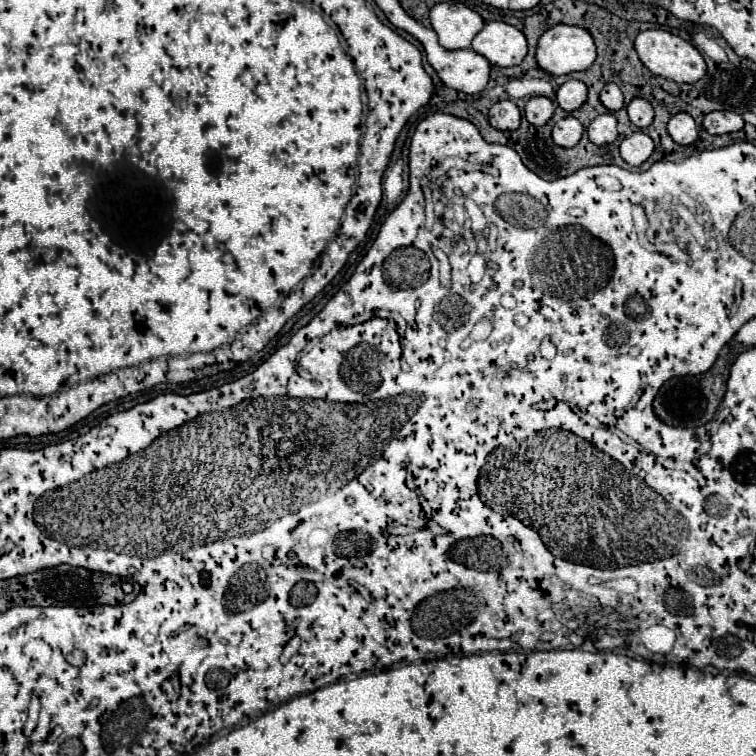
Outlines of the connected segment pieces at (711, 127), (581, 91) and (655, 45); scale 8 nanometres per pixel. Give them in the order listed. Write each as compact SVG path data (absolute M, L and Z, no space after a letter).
M713 111L713 113L707 113L703 119L703 129L711 135L725 135L725 133L741 131L743 125L745 123L741 115L731 113L731 111Z
M571 79L557 89L557 103L567 113L579 109L585 101L587 101L587 87L583 81Z
M661 29L641 31L635 39L635 49L637 49L637 55L643 61L643 65L653 75L671 79L675 83L695 83L705 75L705 69L707 69L701 53L691 43L687 43L685 39L681 39L669 31L661 31Z

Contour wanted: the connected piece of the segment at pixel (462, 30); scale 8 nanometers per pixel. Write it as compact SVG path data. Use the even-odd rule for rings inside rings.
M439 3L429 13L431 27L443 49L469 49L473 37L483 29L485 21L479 13L463 3Z

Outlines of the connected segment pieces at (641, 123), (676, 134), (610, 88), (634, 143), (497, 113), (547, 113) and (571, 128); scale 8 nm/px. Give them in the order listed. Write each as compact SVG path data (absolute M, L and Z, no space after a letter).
M633 99L627 105L627 113L629 113L631 123L639 129L647 129L653 123L653 107L645 99Z
M677 113L667 123L667 131L671 139L679 145L691 145L697 141L697 125L689 113Z
M607 83L601 91L601 103L609 109L609 111L619 111L623 107L623 93L615 83Z
M637 131L631 137L625 137L621 141L619 149L621 149L621 157L629 165L639 167L639 165L643 165L651 157L651 153L653 153L653 141L651 141L651 137L647 133Z
M511 99L497 101L489 109L489 123L499 131L515 131L521 123L521 113Z
M531 97L525 105L525 117L535 127L543 127L553 117L553 111L555 107L549 97Z
M565 117L553 127L553 141L559 147L575 147L583 137L583 125L575 117Z

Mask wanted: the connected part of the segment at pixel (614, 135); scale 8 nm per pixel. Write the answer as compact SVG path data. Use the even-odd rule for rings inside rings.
M603 113L591 121L587 135L595 145L609 145L619 137L617 126L618 121L611 113Z

